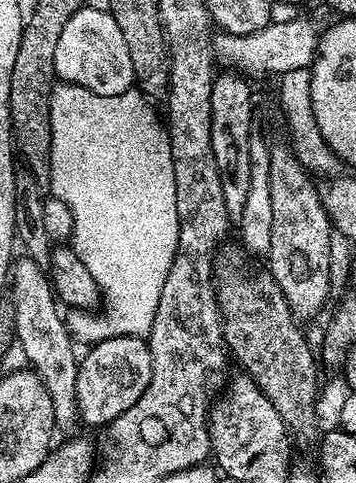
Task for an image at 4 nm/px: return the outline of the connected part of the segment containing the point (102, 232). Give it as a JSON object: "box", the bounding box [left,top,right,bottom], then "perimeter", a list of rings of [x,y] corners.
{"box":[48,85,178,347],"perimeter":[[[76,85],[53,86],[48,186],[70,208],[70,217],[74,220],[72,248],[98,284],[104,309],[106,305],[106,313],[70,311],[65,314],[70,336],[75,342],[83,341],[86,347],[113,337],[145,338],[149,334],[164,279],[168,279],[176,255],[178,212],[170,134],[163,122],[162,125],[158,122],[149,104],[153,105],[138,91],[107,97]]]}

